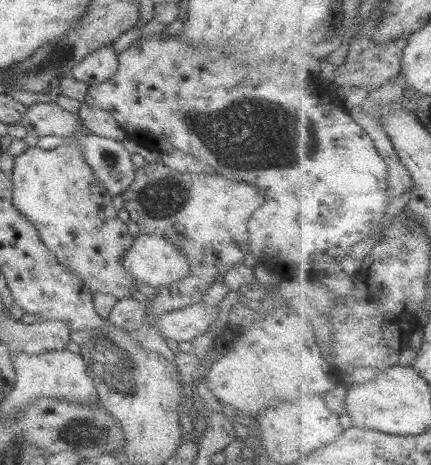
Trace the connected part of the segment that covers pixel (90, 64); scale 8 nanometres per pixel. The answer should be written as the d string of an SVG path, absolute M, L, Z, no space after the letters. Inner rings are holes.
M107 45L91 51L79 63L75 63L69 76L92 86L111 79L117 67L117 54L111 45Z

